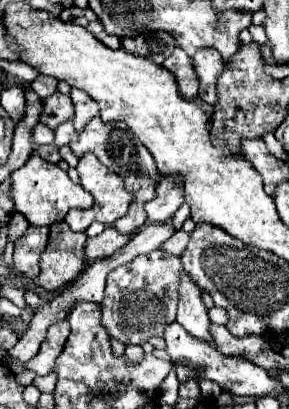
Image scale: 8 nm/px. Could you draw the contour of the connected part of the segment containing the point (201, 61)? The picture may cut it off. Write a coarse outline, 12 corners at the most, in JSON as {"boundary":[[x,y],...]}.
{"boundary":[[198,50],[192,66],[200,80],[198,98],[216,102],[216,78],[224,68],[220,52]]}

